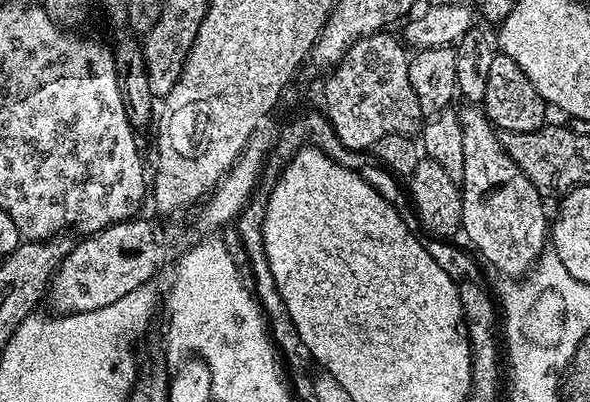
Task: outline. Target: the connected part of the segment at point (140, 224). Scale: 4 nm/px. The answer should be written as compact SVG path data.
M141 220L120 221L111 227L100 229L98 233L86 236L81 239L81 242L78 240L74 244L72 251L61 261L61 266L57 268L56 275L49 283L47 301L57 308L54 310L58 314L99 311L99 307L107 307L111 303L115 303L115 299L123 299L123 295L131 295L131 291L146 288L150 284L149 280L169 260L172 262L178 256L182 245L175 230L161 229L161 225L157 221Z

